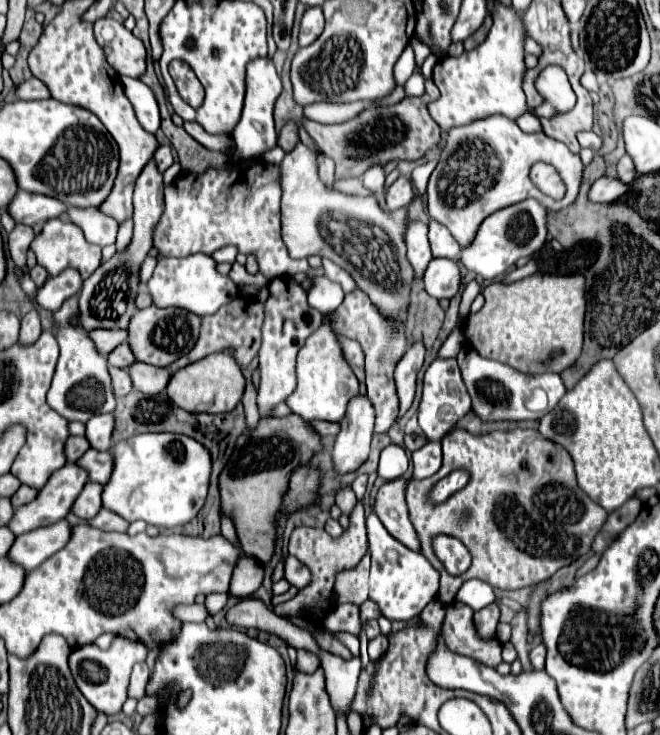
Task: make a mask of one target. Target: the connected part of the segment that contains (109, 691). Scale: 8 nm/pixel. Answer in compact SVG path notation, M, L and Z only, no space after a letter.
M118 636L108 650L100 650L96 644L74 650L68 658L68 664L70 664L72 676L76 680L76 686L80 688L84 698L94 708L98 708L100 712L110 716L110 714L118 714L122 710L122 704L126 702L126 688L128 688L132 666L136 662L144 662L146 656L148 656L148 650L140 642L130 642L128 638Z

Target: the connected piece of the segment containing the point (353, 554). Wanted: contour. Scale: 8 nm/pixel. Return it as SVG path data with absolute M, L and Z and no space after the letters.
M358 500L356 508L352 510L350 514L350 526L348 530L344 530L344 534L340 538L332 538L326 530L314 530L314 528L296 528L290 536L290 542L288 542L288 552L292 556L296 556L298 560L302 560L312 572L314 572L314 580L310 582L310 586L302 588L296 598L292 598L290 602L286 604L280 604L274 608L274 612L278 616L302 616L302 618L308 618L308 620L314 620L314 622L322 622L324 616L328 614L328 610L334 608L334 602L332 598L328 596L332 592L332 586L334 586L334 576L336 572L340 570L348 570L348 568L354 568L362 556L366 554L368 550L368 540L366 540L366 526L364 526L364 508L362 508L362 502Z

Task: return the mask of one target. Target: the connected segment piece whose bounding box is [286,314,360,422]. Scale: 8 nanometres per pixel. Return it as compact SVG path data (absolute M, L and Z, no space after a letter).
M324 314L324 320L316 332L306 338L306 344L298 352L296 362L296 376L298 386L286 404L292 408L294 414L302 416L304 420L328 420L340 422L346 414L348 402L360 394L360 382L344 358L344 352L338 342L338 334L332 328L332 314Z

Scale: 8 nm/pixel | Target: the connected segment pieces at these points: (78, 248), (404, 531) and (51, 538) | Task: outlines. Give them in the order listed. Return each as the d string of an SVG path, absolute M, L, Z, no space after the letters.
M52 218L50 222L44 224L42 234L36 236L32 242L32 250L36 254L38 264L44 266L50 272L50 276L58 276L64 268L76 268L82 274L82 278L88 278L102 264L102 248L86 242L82 228L62 218Z
M396 478L386 482L376 496L374 512L378 514L380 522L386 526L386 530L404 546L410 550L418 552L420 550L420 540L418 534L410 522L408 516L408 506L406 506L406 486L408 478Z
M68 520L56 522L54 526L44 526L32 530L30 534L22 534L12 544L8 556L12 562L20 564L24 570L38 568L52 554L62 550L72 536L72 524Z

